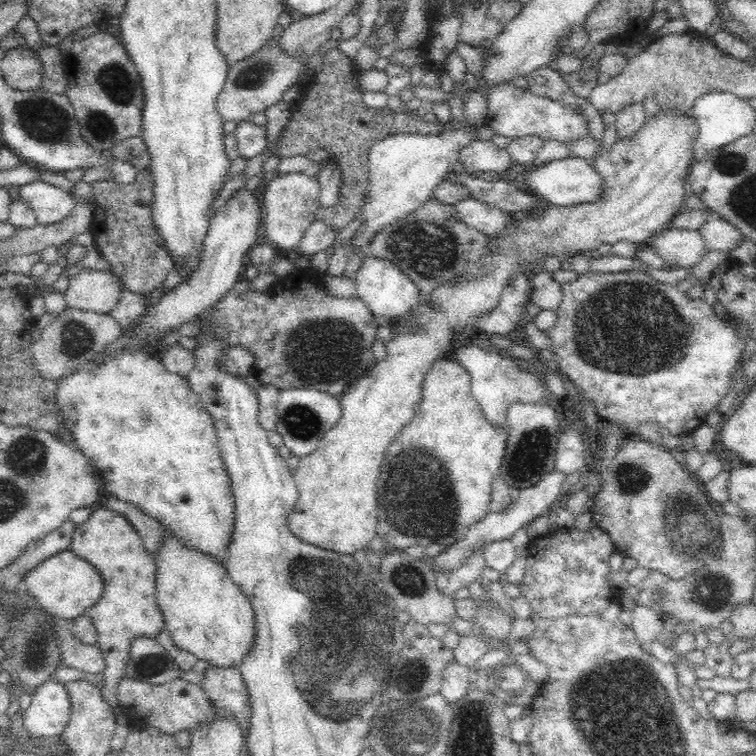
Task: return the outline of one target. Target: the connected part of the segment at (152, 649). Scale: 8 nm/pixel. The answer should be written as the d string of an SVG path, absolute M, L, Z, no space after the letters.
M136 637L132 641L131 661L125 669L128 678L153 685L170 684L182 679L183 673L168 651L152 637Z

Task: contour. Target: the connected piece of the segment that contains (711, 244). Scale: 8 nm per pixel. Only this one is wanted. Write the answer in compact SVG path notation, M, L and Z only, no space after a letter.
M708 218L696 232L700 233L706 253L716 251L729 257L744 238L732 224L721 218Z

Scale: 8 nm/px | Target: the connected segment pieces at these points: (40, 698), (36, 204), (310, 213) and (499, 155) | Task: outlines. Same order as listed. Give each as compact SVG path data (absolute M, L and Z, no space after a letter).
M46 681L33 692L31 706L24 714L24 727L30 736L51 738L62 735L72 716L68 688Z
M36 180L22 185L19 195L15 196L30 207L42 226L56 226L74 212L73 195L63 188L44 181Z
M286 173L281 177L267 182L262 194L262 223L264 223L264 236L275 248L285 251L298 251L302 238L318 216L320 210L320 183L307 174Z
M478 139L469 147L463 148L459 161L471 175L500 175L508 168L510 158L507 149L498 148L492 141Z

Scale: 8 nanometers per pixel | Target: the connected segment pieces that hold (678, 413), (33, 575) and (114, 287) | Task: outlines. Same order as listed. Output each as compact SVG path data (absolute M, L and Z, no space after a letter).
M589 272L580 274L577 280L561 286L562 302L555 312L557 323L555 329L548 335L552 340L552 352L560 359L560 367L556 371L561 377L567 377L577 390L581 390L580 400L592 400L597 414L609 421L618 423L627 428L632 435L640 424L651 420L656 420L658 424L666 426L674 435L689 435L696 428L706 424L706 416L710 412L717 410L720 400L728 394L731 386L731 378L736 368L741 366L742 353L746 345L738 336L736 331L730 327L727 318L720 318L713 309L713 306L707 304L703 299L691 300L686 293L680 292L677 285L662 283L652 276L639 272L618 272L616 274L594 274Z
M71 549L63 550L41 562L22 578L25 594L50 617L67 625L86 614L100 599L104 583L100 573Z
M82 270L66 290L70 308L111 315L122 298L123 286L118 277L107 271Z

